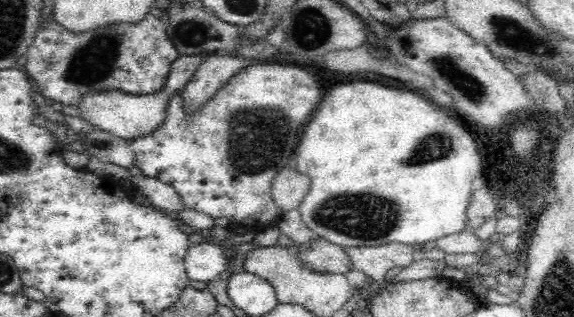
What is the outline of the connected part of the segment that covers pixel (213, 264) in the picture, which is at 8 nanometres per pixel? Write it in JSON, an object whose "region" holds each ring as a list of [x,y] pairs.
{"region":[[[202,242],[191,245],[184,262],[187,279],[193,282],[210,283],[223,277],[226,270],[226,259],[221,245],[211,242]]]}

